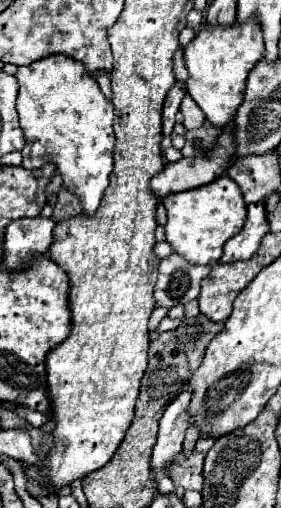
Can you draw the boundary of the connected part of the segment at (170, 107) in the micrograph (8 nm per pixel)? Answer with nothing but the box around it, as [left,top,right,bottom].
[162,85,186,137]

